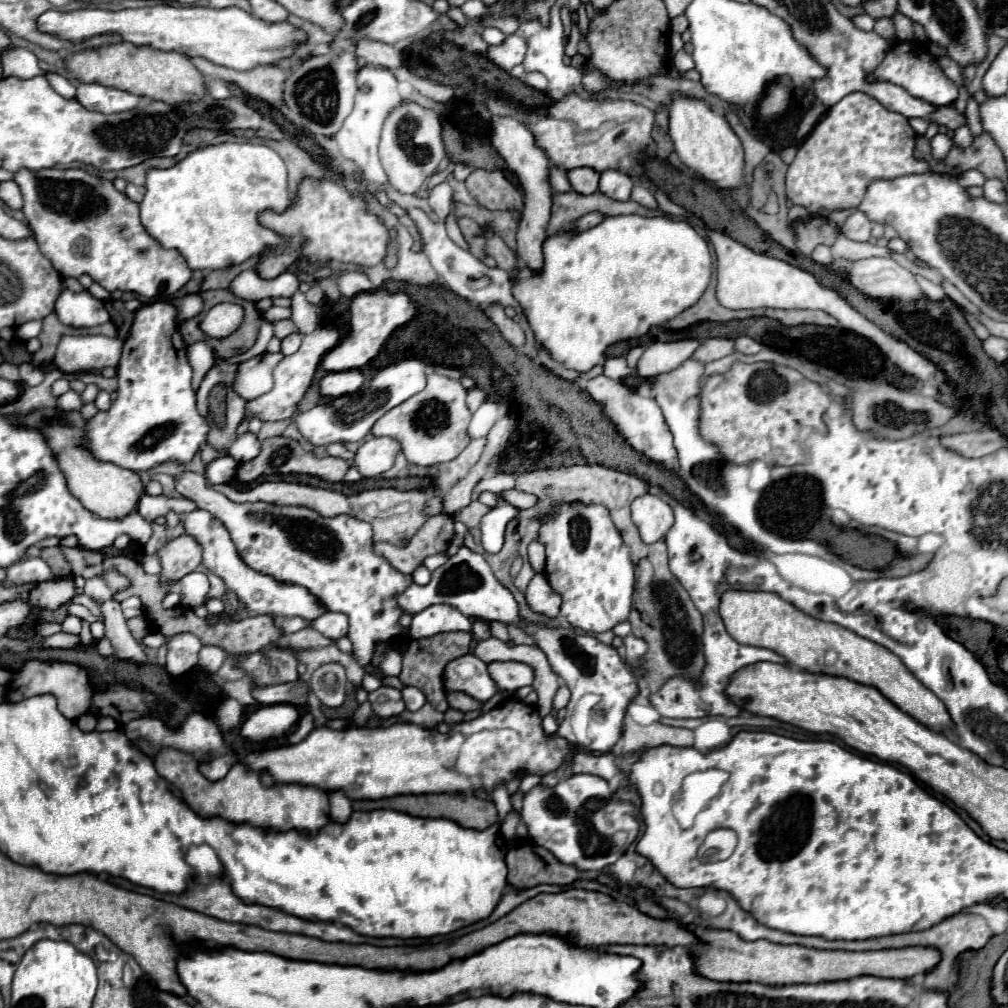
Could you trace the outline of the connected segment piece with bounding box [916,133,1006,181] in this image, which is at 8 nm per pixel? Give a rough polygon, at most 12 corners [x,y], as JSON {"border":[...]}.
{"border":[[988,133],[940,161],[930,139],[918,137],[916,157],[934,173],[958,177],[978,169],[1002,181],[1004,155]]}

